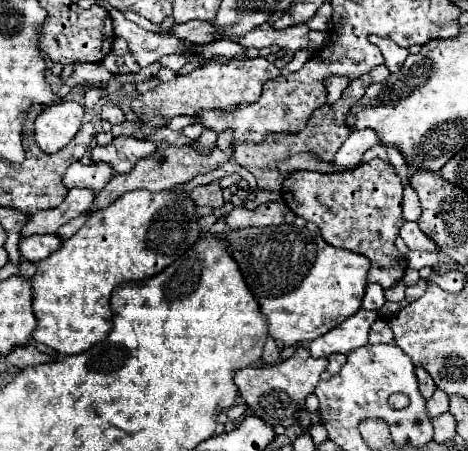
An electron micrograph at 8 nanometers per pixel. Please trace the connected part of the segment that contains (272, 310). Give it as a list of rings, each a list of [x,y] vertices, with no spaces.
[[[296,224],[240,228],[226,234],[226,240],[268,318],[268,332],[280,348],[310,342],[362,308],[370,270],[366,256],[334,248],[318,232]]]

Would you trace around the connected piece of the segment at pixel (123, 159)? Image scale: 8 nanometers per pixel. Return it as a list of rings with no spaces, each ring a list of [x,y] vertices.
[[[116,136],[106,146],[92,148],[92,162],[112,164],[116,174],[126,174],[134,168],[140,158],[146,158],[156,152],[156,144],[150,140],[140,140],[132,136]]]

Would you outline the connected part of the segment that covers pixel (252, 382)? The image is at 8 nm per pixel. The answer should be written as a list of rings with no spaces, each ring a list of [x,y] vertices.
[[[298,346],[294,356],[286,358],[280,364],[248,366],[238,370],[234,382],[252,414],[266,420],[270,426],[288,428],[298,422],[298,412],[302,412],[306,396],[312,394],[316,384],[320,382],[320,374],[326,370],[326,364],[326,358],[312,358],[306,346]]]

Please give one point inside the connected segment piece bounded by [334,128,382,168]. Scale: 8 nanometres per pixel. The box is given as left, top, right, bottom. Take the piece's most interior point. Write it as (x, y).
(350, 152)

